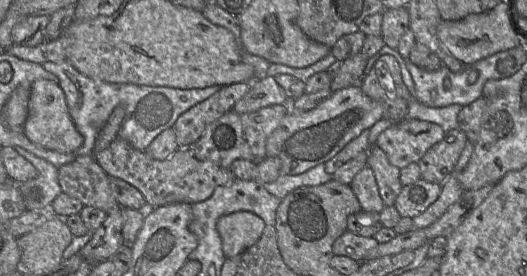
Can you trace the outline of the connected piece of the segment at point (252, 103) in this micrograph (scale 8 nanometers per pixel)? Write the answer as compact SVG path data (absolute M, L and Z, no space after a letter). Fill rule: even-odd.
M267 76L250 82L248 92L235 104L233 111L244 114L271 105L287 104L288 102L286 90L275 81L274 77Z

